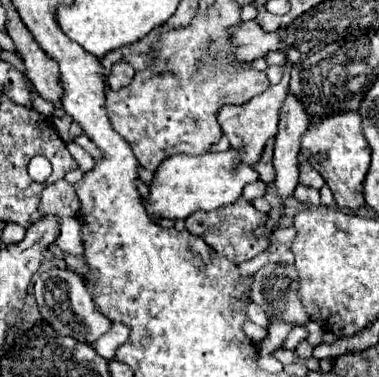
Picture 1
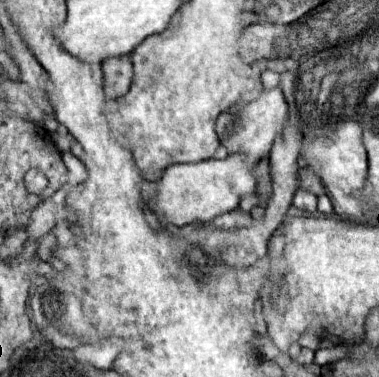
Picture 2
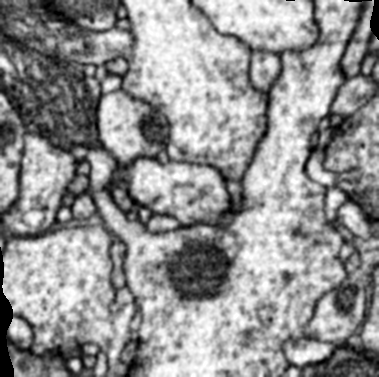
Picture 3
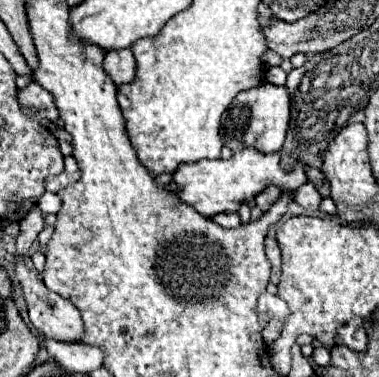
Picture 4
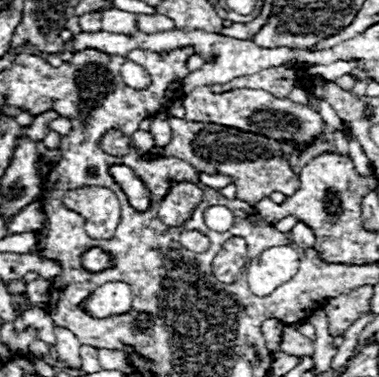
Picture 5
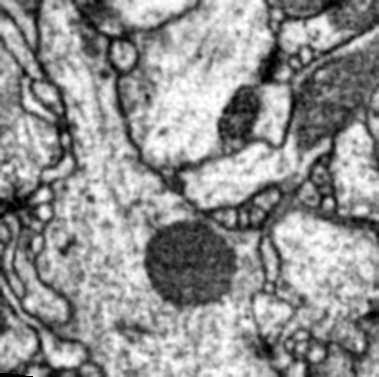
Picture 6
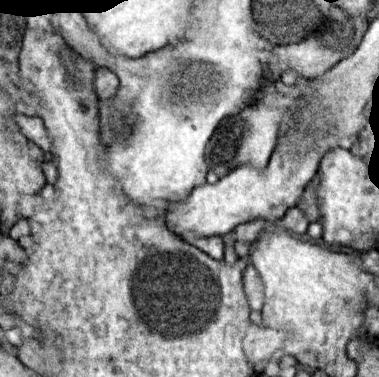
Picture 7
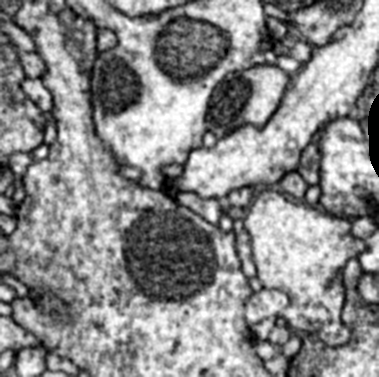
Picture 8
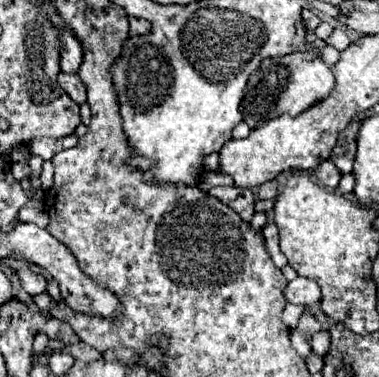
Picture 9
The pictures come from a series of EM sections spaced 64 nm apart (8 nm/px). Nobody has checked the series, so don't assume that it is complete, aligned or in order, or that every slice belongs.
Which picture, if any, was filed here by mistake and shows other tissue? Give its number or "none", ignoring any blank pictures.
5

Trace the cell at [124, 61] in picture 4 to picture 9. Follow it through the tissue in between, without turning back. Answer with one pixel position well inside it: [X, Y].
[139, 26]

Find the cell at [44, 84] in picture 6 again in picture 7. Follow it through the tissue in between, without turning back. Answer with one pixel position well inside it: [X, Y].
[33, 128]

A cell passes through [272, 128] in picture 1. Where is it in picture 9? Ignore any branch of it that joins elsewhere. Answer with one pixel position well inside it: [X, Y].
[289, 85]

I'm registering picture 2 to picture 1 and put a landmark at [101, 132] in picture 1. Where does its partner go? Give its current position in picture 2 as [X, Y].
[96, 143]

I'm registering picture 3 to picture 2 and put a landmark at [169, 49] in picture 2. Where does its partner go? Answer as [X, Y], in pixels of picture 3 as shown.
[212, 50]

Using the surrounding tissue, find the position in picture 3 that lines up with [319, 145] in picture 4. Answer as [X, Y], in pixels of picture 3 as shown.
[68, 154]

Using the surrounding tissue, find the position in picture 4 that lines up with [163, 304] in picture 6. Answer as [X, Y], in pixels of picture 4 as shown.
[166, 309]

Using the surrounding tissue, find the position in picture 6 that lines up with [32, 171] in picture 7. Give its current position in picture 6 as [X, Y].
[49, 139]

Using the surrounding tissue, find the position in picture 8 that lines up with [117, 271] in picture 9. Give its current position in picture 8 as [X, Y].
[85, 281]

